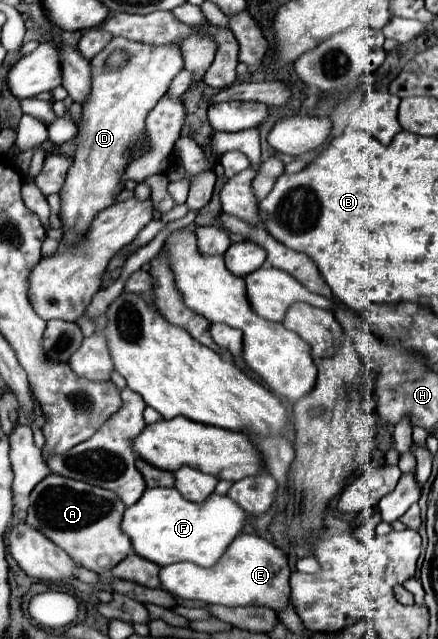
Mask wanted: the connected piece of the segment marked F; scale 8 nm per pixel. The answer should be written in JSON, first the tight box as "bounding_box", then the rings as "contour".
{"bounding_box":[122,487,244,567],"contour":[[[174,487],[146,489],[132,507],[126,507],[122,519],[122,531],[130,537],[134,553],[160,567],[180,561],[212,567],[240,533],[242,525],[244,513],[228,497],[212,493],[204,503],[190,503]]]}

